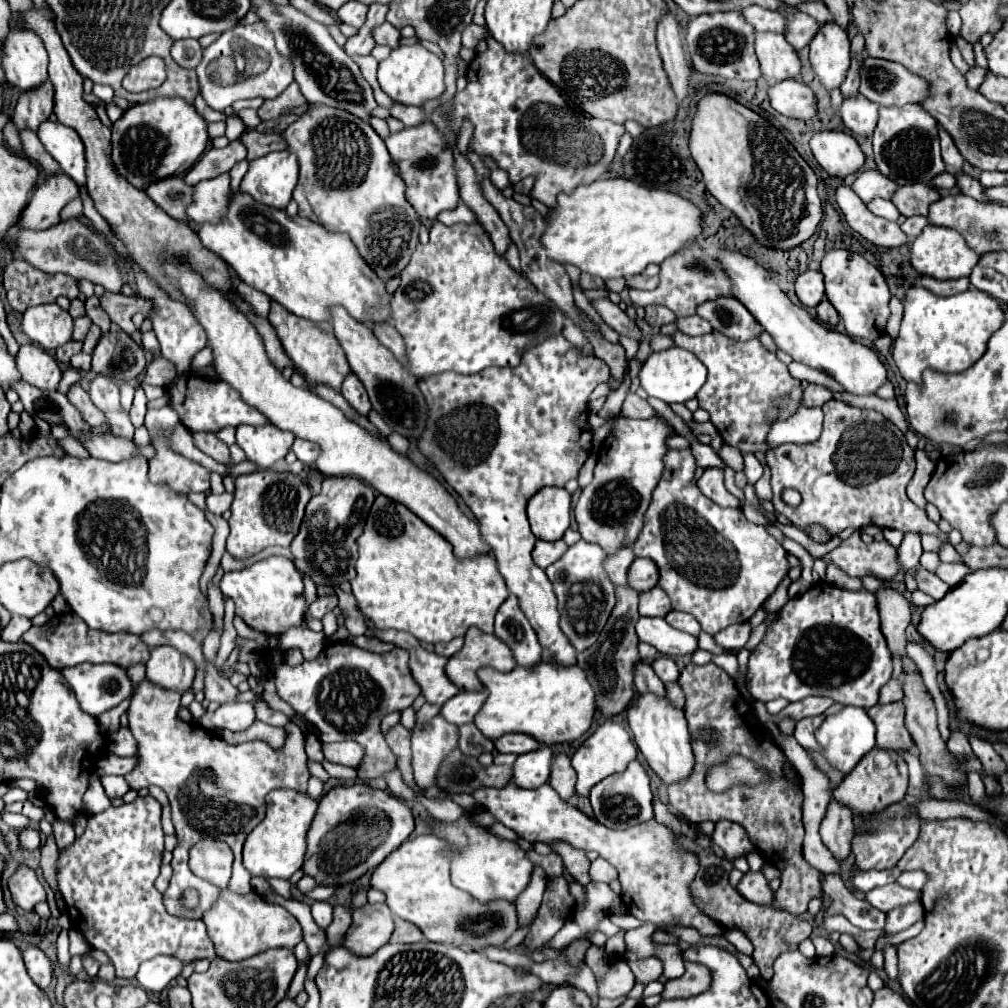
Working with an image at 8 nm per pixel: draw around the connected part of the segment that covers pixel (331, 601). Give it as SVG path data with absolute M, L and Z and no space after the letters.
M317 596L317 598L309 604L309 614L311 614L313 618L321 620L325 612L329 612L329 610L333 610L333 608L337 606L337 602L339 602L337 596Z

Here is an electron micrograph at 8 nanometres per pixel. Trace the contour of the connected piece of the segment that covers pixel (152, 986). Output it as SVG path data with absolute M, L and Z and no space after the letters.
M155 956L141 964L137 980L147 992L161 992L169 986L171 980L175 980L181 974L181 970L183 962L175 956Z

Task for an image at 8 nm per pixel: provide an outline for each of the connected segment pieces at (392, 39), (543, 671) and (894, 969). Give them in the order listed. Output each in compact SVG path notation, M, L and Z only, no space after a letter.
M383 22L381 26L377 26L373 30L373 38L375 38L377 44L385 44L389 48L397 48L399 42L401 42L401 32L395 26L391 26L389 22Z
M539 662L535 668L515 668L509 674L481 668L477 672L485 686L487 702L475 716L475 726L491 740L509 732L523 732L541 744L563 744L579 740L591 726L595 714L595 692L579 666L563 668L549 662Z
M888 946L884 950L884 971L887 977L891 980L895 980L898 977L898 958L897 949L894 946Z

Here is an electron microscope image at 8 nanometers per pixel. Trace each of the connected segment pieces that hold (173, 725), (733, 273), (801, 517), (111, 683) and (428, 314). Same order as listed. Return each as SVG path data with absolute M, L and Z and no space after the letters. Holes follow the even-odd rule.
M143 680L139 684L127 710L129 728L139 744L139 764L125 776L125 780L133 790L149 788L153 784L167 792L179 842L173 850L173 878L163 894L163 904L171 916L199 920L219 898L219 888L205 888L205 880L197 878L189 870L189 848L203 838L215 838L229 844L235 854L229 890L235 894L249 894L251 874L241 864L241 848L245 836L265 818L265 796L275 788L293 788L297 792L307 792L311 774L307 768L305 734L297 724L285 724L287 736L281 748L271 748L263 740L251 740L233 746L221 738L215 738L213 732L197 726L195 722L181 722L177 718L179 700L179 692L167 692L151 684L149 680ZM185 888L199 890L199 908L187 910L179 904L179 894Z
M723 252L719 254L719 262L729 272L733 282L733 296L755 316L765 332L771 334L777 348L789 354L795 362L823 370L851 394L875 394L877 388L887 380L885 366L871 348L849 338L847 334L825 328L803 306L793 304L787 294L771 280L769 272L761 268L753 258L737 252Z
M829 400L823 404L825 422L823 434L811 444L781 444L767 452L767 464L771 468L771 486L773 486L773 506L779 514L787 516L795 526L805 530L809 524L823 524L831 534L837 534L845 528L865 528L875 524L879 528L897 528L901 532L921 532L935 534L941 542L949 542L947 534L927 518L927 512L913 504L905 488L915 472L915 450L907 444L903 432L889 422L883 414L875 410L853 408L841 400ZM785 488L793 488L801 494L799 506L789 506L783 502L781 494Z
M81 662L63 668L61 674L75 692L81 710L91 716L101 716L133 692L127 672L115 664Z
M435 222L431 226L429 242L427 244L417 244L417 250L413 252L413 256L411 256L409 264L405 266L405 270L401 272L401 284L395 290L393 300L391 300L391 314L393 314L393 322L395 322L397 332L403 336L403 340L407 344L409 370L417 378L431 376L431 374L441 374L441 372L447 372L447 370L453 370L457 374L475 374L475 372L481 372L483 368L489 368L489 366L499 366L499 368L517 366L521 362L521 356L523 356L525 348L531 348L539 342L545 342L551 336L561 334L561 330L567 322L567 316L565 316L565 312L561 312L561 308L557 308L545 294L541 294L537 288L533 288L533 284L521 272L513 270L507 264L507 260L495 252L495 246L493 246L489 234L477 222L475 224L455 224L455 226L445 226L443 222Z

